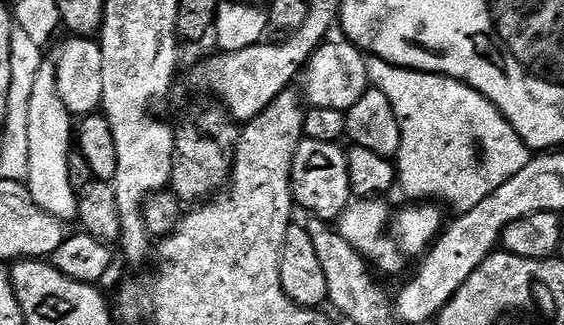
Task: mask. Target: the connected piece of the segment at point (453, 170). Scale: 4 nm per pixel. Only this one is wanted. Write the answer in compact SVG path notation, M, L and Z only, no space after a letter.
M383 65L380 68L379 83L377 83L378 90L383 91L385 97L389 97L393 113L399 118L399 128L403 131L403 140L399 145L399 154L397 156L397 187L398 190L403 190L411 198L408 200L438 201L440 204L448 203L455 210L455 213L468 211L473 209L473 205L481 205L481 201L485 201L485 197L489 197L489 193L493 193L493 189L505 185L505 181L509 181L509 177L521 173L521 169L525 169L527 162L533 158L532 148L524 143L520 135L513 129L511 122L479 91L468 87L461 80L450 79L448 75L434 75L432 71L413 71L409 67Z

